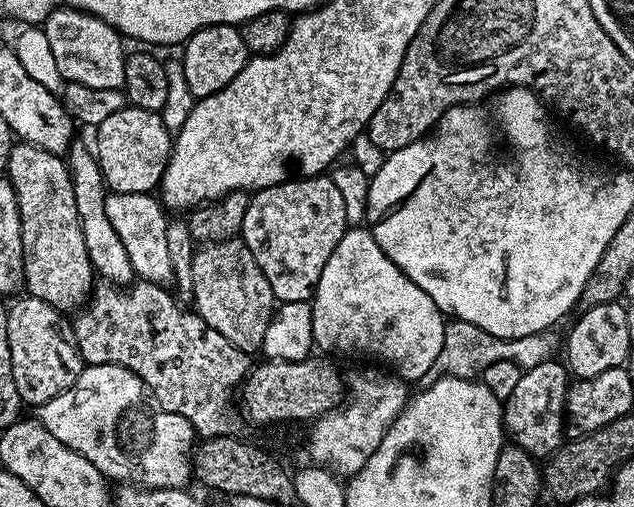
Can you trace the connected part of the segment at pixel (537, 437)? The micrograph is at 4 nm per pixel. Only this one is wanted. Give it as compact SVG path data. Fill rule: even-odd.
M558 360L541 362L519 375L518 383L511 388L510 395L505 395L504 398L502 407L504 434L513 445L524 448L535 460L545 460L555 454L564 441L566 397L572 375Z

